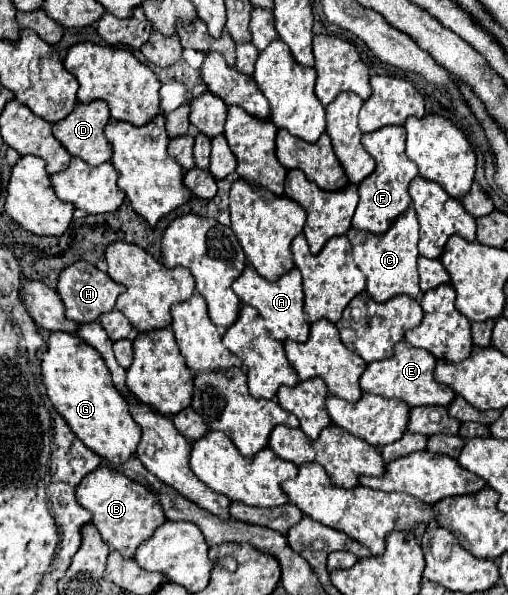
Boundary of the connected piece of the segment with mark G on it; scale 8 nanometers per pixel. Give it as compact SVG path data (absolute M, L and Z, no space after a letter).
M52 332L48 338L48 350L40 352L38 358L42 362L42 380L48 398L72 432L100 458L106 458L116 466L124 464L136 452L142 432L128 412L128 402L114 388L110 370L102 356L98 356L98 350L90 348L90 344L78 336Z

